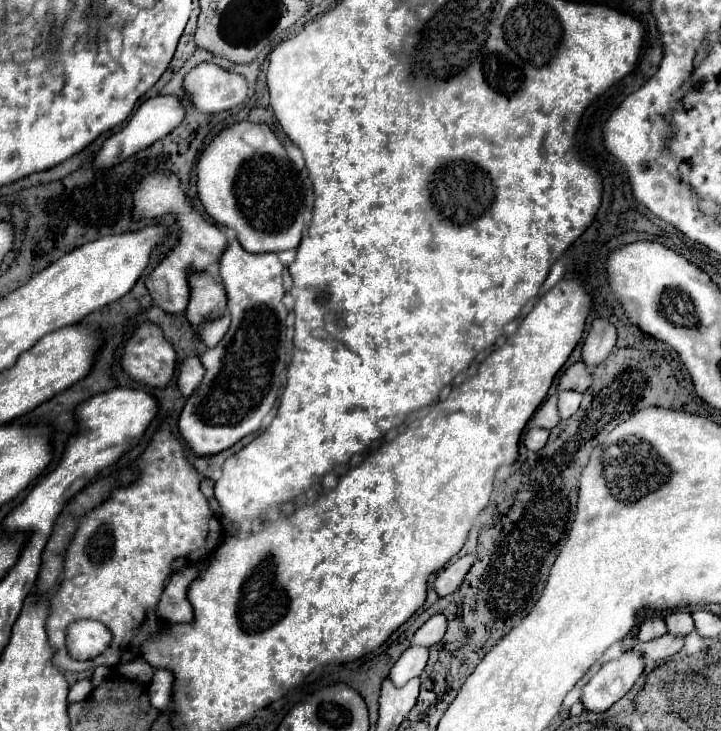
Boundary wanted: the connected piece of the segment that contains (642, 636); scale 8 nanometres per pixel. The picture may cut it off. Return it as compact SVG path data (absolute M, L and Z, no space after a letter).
M660 615L642 617L640 629L638 629L638 641L652 641L664 633L666 633L666 625L664 625L664 619Z

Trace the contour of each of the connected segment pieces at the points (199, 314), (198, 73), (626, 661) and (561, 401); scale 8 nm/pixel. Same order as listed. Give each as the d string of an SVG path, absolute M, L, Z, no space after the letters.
M196 273L190 277L190 303L186 319L192 327L200 327L206 321L216 321L226 313L226 293L210 273Z
M202 63L184 77L184 89L202 113L222 113L240 107L248 97L246 79L214 63Z
M636 649L624 651L622 657L602 665L602 669L582 689L582 703L588 711L604 713L622 699L638 677L644 673L646 659Z
M562 391L558 395L558 411L560 411L560 419L568 419L572 417L578 407L580 407L580 401L582 401L582 395L576 393L576 391Z

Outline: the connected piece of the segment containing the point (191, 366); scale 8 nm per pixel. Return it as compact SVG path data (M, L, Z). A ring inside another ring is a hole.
M189 356L179 362L176 378L182 397L188 397L192 393L192 389L198 387L198 383L202 381L202 375L204 375L204 369L202 369L202 363L197 356Z

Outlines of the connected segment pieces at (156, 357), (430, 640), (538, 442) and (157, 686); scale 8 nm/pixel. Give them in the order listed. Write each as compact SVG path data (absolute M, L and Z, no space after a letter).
M134 333L124 345L122 367L140 383L166 387L174 377L176 353L162 333Z
M432 615L414 635L412 645L436 645L446 633L446 615Z
M534 427L534 429L528 429L526 435L524 435L524 445L526 445L528 451L542 449L546 445L546 441L548 441L548 431L546 429Z
M158 669L150 683L150 705L158 711L166 711L170 707L170 695L172 695L172 683L174 677L166 669Z

